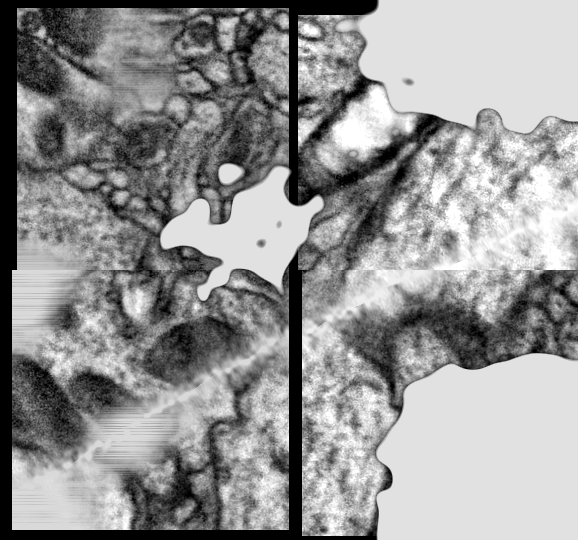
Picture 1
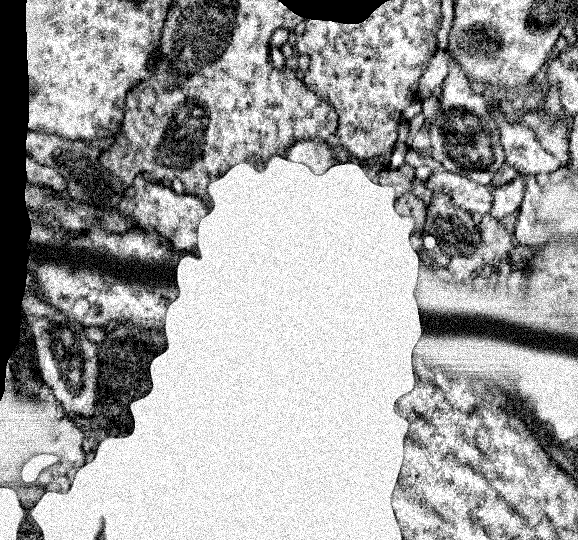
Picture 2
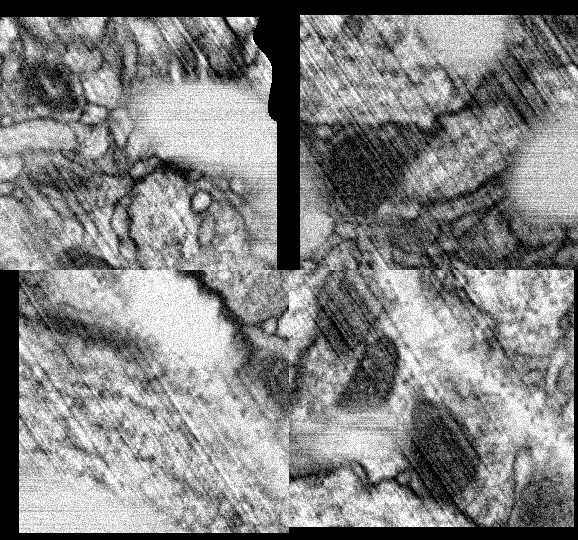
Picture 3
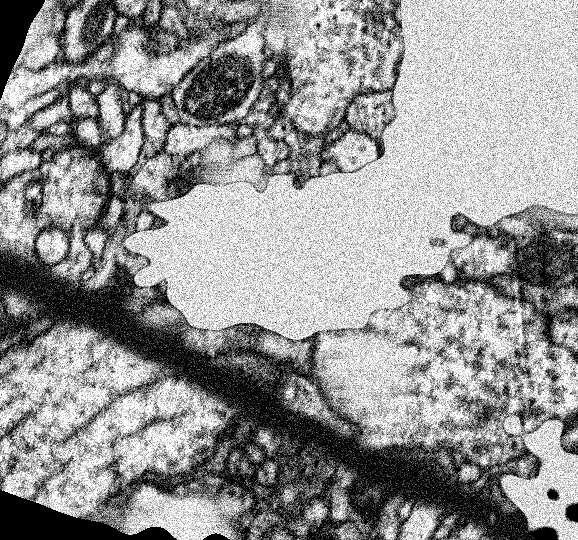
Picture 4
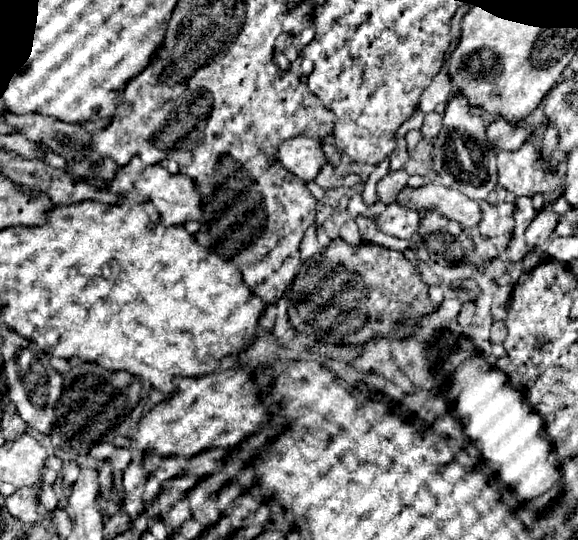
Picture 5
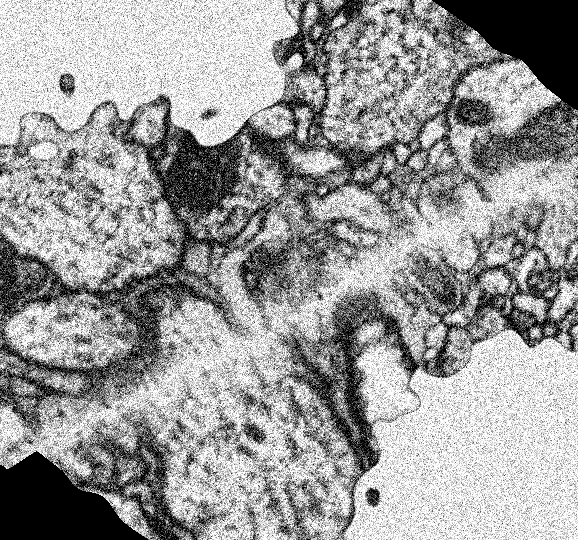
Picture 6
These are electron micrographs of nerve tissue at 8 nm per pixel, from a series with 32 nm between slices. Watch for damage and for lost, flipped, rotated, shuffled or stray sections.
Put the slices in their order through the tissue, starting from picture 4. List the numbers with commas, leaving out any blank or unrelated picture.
4, 2, 5, 3, 1, 6

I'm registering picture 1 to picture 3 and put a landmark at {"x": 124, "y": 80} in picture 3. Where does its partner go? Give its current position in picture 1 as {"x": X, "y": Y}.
{"x": 149, "y": 69}

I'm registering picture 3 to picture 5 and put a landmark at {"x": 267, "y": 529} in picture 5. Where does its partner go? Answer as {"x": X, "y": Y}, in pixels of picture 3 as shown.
{"x": 568, "y": 239}

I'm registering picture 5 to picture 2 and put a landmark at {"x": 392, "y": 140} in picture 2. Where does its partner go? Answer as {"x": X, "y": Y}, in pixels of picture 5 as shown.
{"x": 390, "y": 148}

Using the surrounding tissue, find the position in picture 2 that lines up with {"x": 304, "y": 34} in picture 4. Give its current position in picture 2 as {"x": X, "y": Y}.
{"x": 407, "y": 63}

